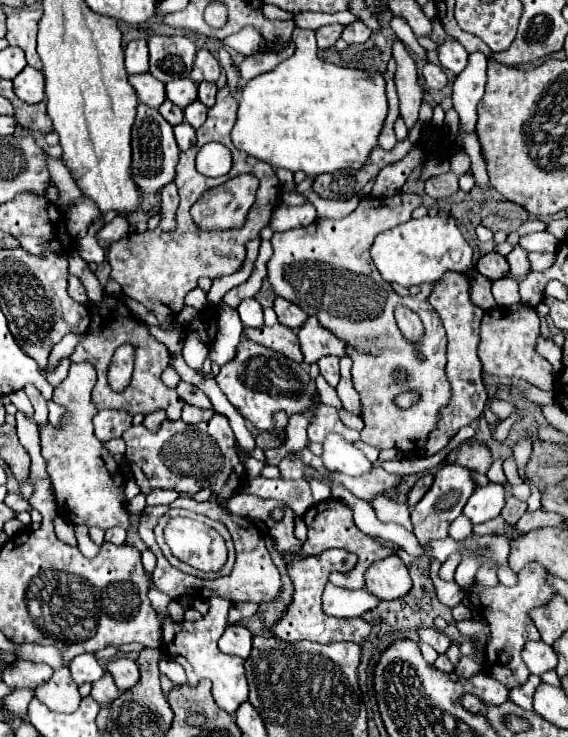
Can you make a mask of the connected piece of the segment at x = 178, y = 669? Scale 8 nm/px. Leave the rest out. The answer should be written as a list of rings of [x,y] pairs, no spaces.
[[[163,657],[163,659],[159,661],[159,671],[161,671],[163,675],[167,675],[175,685],[181,685],[181,683],[187,681],[183,667],[181,667],[175,659],[171,659],[171,657]]]

